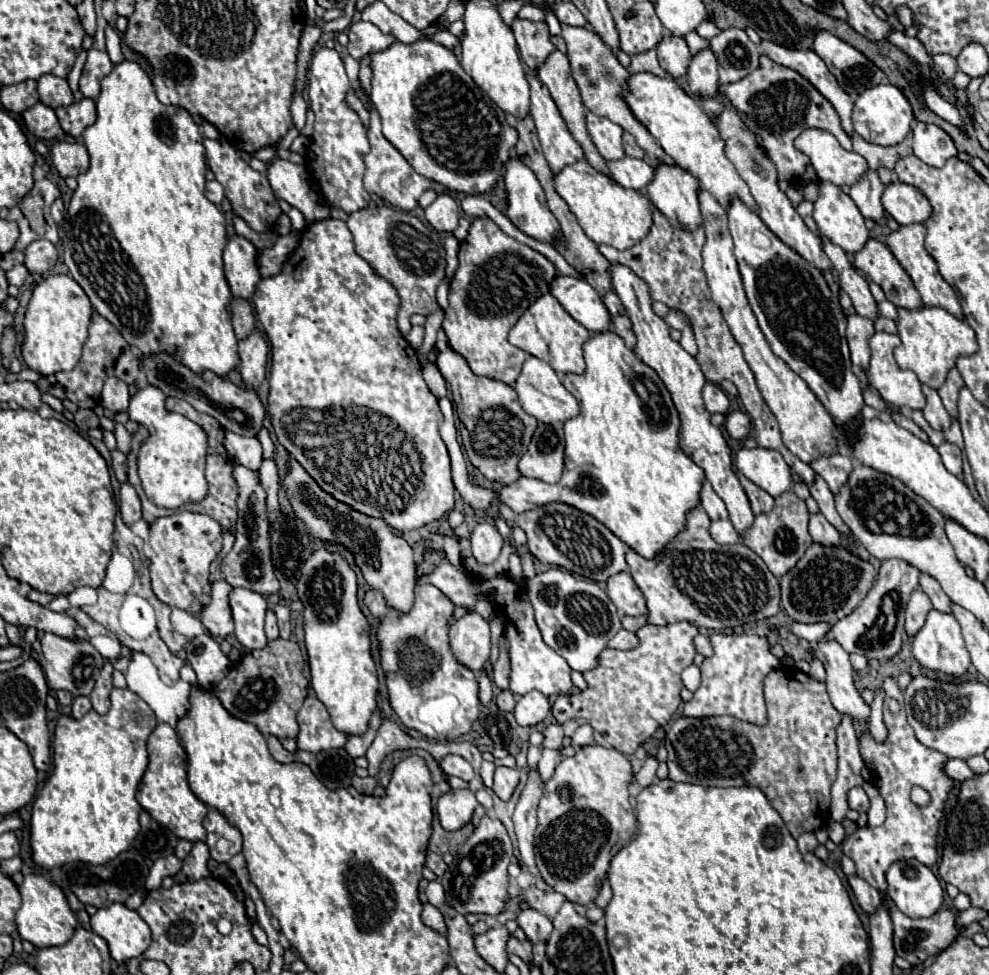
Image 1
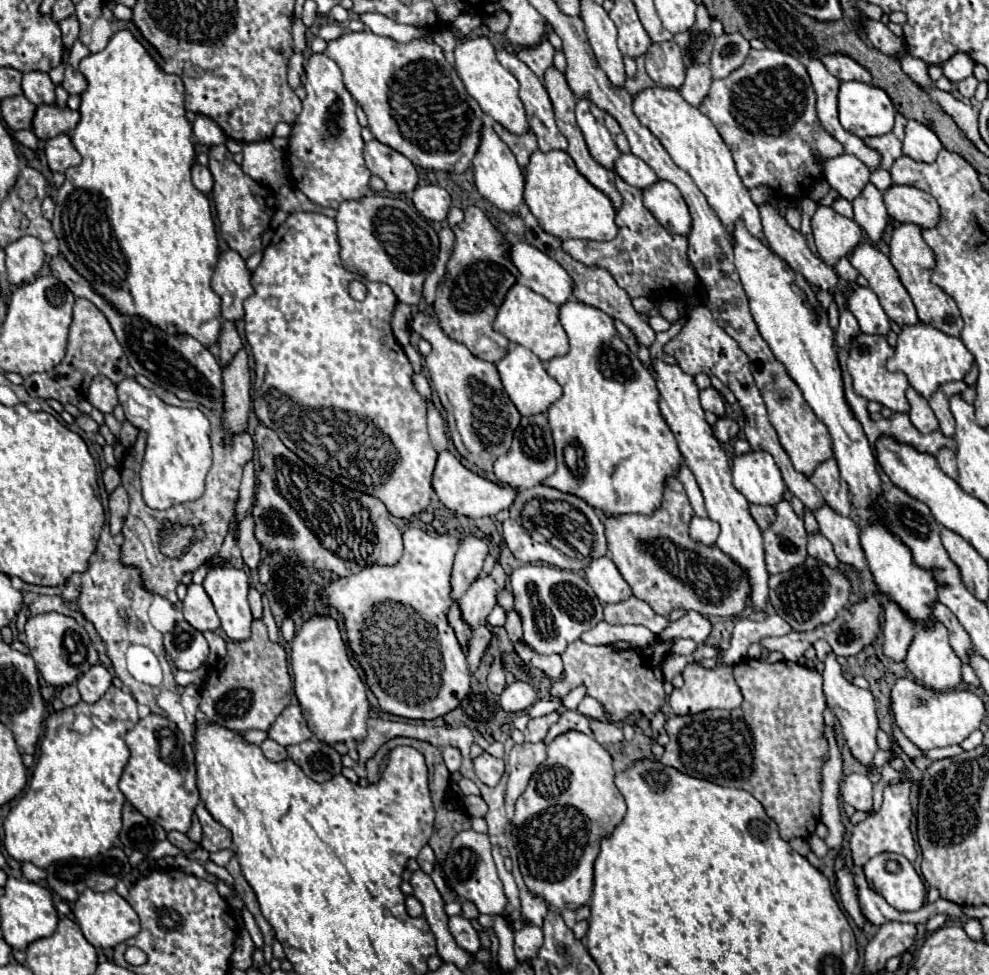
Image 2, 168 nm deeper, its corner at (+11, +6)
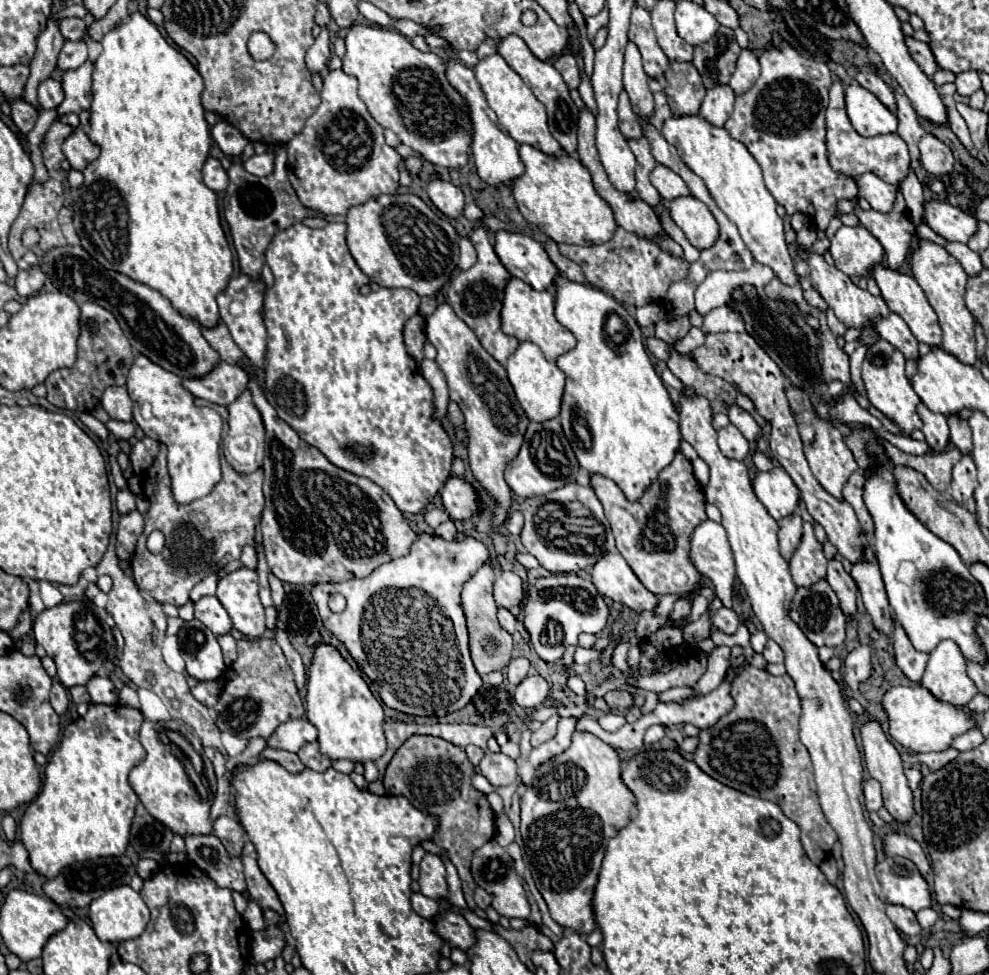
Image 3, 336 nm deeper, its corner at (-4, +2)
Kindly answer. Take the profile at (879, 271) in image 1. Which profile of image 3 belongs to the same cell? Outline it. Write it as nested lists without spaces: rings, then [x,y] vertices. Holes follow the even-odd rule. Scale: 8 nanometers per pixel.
[[[876,265],[872,277],[876,279],[876,283],[878,283],[880,291],[882,291],[882,299],[886,301],[888,309],[890,309],[892,313],[900,315],[900,317],[906,321],[906,325],[910,327],[912,335],[914,335],[920,343],[934,345],[934,347],[942,345],[942,329],[940,329],[940,325],[938,325],[938,317],[936,317],[934,309],[930,307],[924,291],[922,291],[922,287],[916,283],[914,277],[904,275],[904,273],[900,273],[900,271],[892,271],[892,269],[884,267],[884,265]]]

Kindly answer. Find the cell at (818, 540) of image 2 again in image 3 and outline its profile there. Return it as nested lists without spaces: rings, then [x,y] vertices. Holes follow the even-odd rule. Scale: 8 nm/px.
[[[830,561],[828,563],[828,577],[826,581],[830,583],[830,587],[834,589],[834,593],[840,599],[840,609],[844,611],[846,619],[850,621],[856,613],[856,599],[858,599],[858,587],[856,581],[852,579],[850,573],[844,571],[840,561]]]

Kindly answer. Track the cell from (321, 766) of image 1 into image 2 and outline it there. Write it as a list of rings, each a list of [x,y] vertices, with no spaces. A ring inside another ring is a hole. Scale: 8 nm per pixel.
[[[309,739],[299,745],[287,747],[289,759],[301,767],[301,771],[317,783],[329,781],[341,775],[341,755],[333,749],[333,745],[323,743],[319,739]]]

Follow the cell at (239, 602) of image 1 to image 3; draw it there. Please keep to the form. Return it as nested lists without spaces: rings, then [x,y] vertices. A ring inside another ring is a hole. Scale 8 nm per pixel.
[[[242,567],[228,573],[218,581],[216,597],[240,633],[254,639],[264,635],[264,607],[258,599],[256,571]]]

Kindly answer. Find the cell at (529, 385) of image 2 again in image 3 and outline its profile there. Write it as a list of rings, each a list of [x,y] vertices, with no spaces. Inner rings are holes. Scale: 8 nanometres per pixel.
[[[530,341],[520,343],[518,349],[506,361],[506,373],[508,373],[508,381],[512,383],[514,395],[516,395],[520,407],[524,409],[524,413],[530,421],[542,423],[542,421],[558,417],[566,377],[556,367],[554,361],[546,361],[546,357],[544,357],[544,353],[540,351],[538,345],[530,343]]]

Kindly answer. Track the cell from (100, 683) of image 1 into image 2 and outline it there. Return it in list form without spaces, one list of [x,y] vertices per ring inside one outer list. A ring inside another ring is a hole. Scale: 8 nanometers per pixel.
[[[93,665],[77,679],[77,689],[85,703],[97,703],[111,685],[111,675],[103,665]]]

